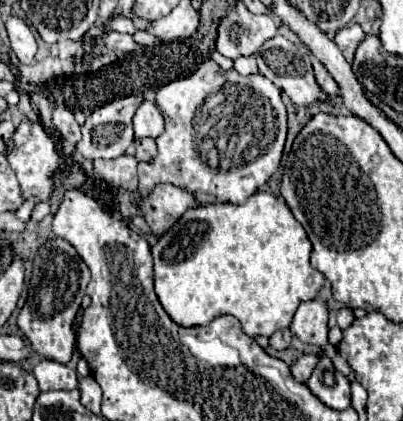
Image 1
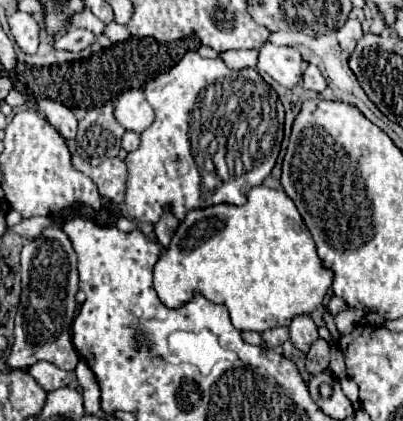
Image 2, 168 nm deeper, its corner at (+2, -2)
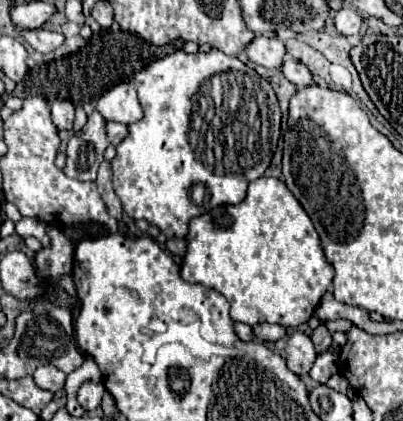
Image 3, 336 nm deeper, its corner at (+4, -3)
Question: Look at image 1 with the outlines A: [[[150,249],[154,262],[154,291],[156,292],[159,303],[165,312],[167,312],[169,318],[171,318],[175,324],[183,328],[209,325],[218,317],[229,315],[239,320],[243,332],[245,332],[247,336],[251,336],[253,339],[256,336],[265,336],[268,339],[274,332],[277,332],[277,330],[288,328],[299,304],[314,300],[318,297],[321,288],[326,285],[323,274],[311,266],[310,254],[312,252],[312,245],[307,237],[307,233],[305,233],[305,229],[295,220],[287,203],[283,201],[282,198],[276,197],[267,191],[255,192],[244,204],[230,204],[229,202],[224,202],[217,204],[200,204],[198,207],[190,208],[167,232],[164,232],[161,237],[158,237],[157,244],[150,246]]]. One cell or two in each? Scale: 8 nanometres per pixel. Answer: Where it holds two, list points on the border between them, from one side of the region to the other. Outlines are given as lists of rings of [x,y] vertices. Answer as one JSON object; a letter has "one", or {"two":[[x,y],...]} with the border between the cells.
{"A":"one"}

